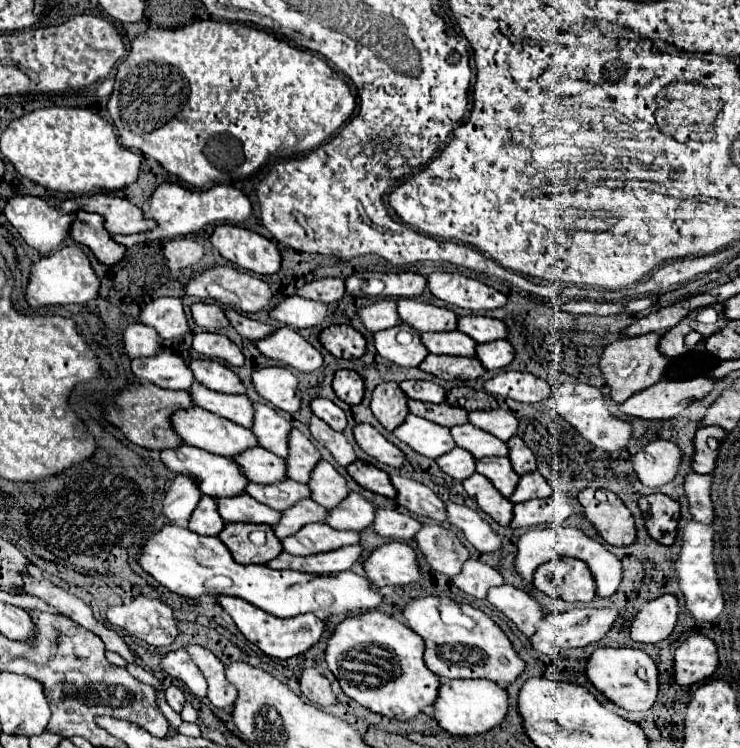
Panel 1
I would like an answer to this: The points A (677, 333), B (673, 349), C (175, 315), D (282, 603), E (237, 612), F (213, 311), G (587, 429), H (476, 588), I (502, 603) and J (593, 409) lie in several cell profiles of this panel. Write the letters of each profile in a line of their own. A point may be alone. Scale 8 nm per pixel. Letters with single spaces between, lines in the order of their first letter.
A B
C
D
E
F
G J
H
I

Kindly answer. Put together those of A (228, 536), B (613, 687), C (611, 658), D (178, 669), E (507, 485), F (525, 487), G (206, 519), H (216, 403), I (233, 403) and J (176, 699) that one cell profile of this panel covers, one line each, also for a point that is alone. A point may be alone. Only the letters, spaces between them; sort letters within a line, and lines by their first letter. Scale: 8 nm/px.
A
B C
D
E
F
G
H I
J

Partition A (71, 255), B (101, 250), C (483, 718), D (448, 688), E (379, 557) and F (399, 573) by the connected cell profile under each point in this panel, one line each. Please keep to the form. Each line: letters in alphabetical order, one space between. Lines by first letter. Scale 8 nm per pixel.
A
B
C D
E F

